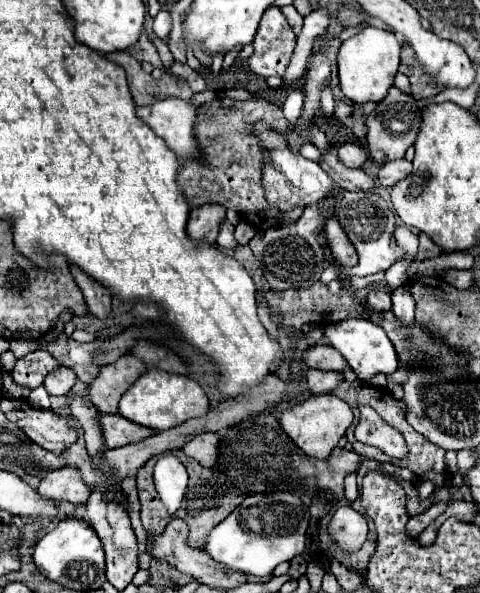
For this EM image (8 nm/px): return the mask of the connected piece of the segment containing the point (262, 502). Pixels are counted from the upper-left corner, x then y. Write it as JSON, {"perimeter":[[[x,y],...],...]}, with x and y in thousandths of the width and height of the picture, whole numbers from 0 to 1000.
{"perimeter":[[[581,826],[565,833],[527,833],[440,894],[427,931],[444,944],[506,968],[560,971],[577,951],[631,934],[644,874],[644,847],[635,836],[627,840],[623,830]]]}

